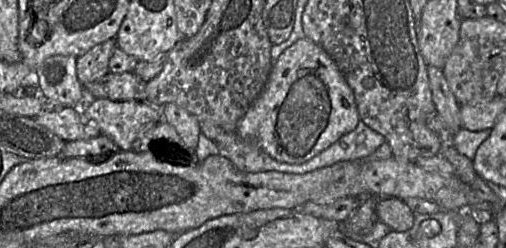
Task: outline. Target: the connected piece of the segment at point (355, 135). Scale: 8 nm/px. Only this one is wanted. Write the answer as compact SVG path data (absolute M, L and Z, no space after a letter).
M360 119L357 127L343 135L328 148L301 164L280 162L269 155L264 156L264 171L280 171L301 174L323 167L331 166L341 161L358 160L371 155L386 138L372 130Z

